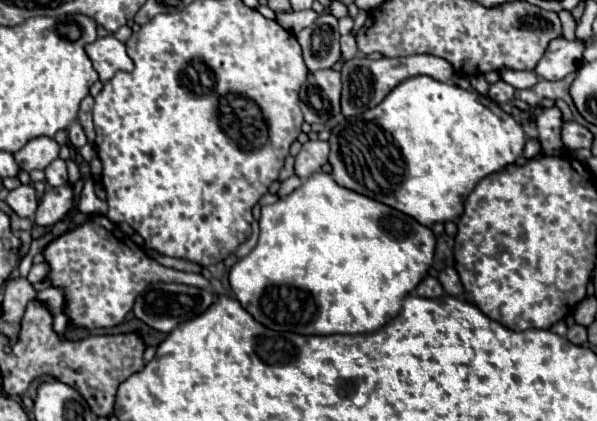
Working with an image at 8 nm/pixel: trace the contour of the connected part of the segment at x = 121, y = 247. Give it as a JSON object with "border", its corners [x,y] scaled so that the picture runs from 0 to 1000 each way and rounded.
{"border":[[[157,511],[121,549],[94,563],[77,582],[77,620],[84,625],[80,663],[111,696],[111,743],[131,777],[191,777],[208,762],[228,705],[248,672],[308,672],[335,686],[352,686],[352,667],[335,648],[308,648],[278,639],[261,625],[238,587],[201,549],[194,530],[174,511]]]}

